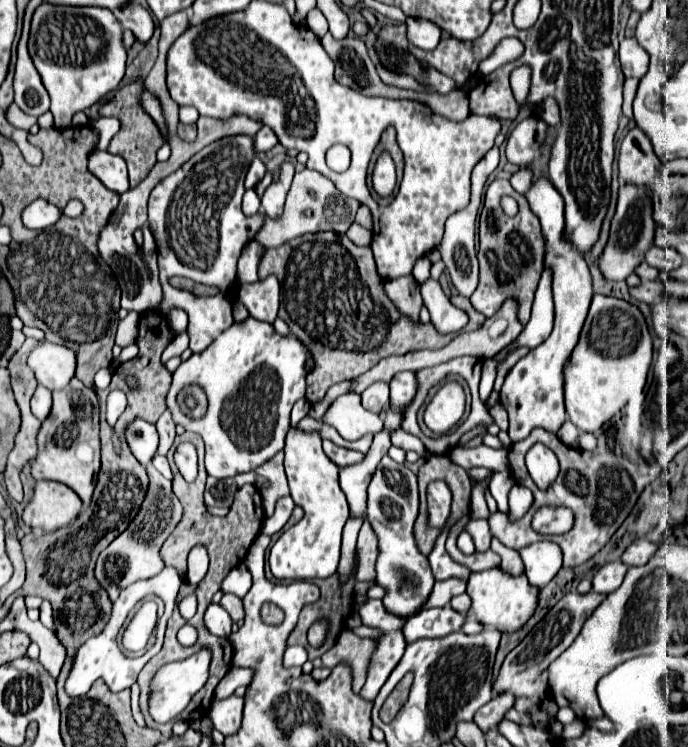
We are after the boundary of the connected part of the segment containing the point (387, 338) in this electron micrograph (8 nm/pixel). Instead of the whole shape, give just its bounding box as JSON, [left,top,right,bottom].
[259,234,445,404]

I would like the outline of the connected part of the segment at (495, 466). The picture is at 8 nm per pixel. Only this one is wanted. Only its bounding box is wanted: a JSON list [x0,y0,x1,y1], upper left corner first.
[448,446,509,472]

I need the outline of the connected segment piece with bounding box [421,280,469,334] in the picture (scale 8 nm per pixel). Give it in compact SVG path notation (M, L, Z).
M427 280L421 286L421 296L431 314L431 324L439 334L461 332L467 326L469 316L461 308L457 308L449 296L445 296L439 282Z

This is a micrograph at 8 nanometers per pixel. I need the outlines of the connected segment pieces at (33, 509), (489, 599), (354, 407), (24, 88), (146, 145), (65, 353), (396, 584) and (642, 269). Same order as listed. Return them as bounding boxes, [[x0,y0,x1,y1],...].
[[23,480,83,532],[467,568,539,632],[323,392,383,441],[15,30,49,116],[99,82,165,188],[27,342,77,392],[367,456,435,616],[635,262,659,280]]

